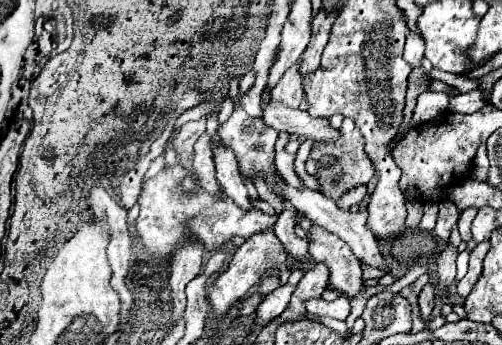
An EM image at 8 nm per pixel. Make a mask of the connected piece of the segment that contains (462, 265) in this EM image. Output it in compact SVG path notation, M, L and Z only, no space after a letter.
M465 249L464 251L459 253L459 256L457 256L457 282L467 274L468 266L469 266L469 255L470 251L468 249Z

